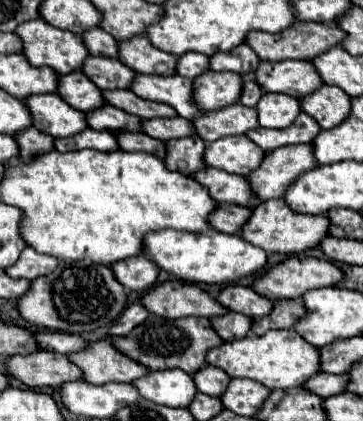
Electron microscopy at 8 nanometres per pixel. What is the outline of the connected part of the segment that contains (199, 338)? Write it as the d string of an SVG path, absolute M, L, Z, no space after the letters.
M150 315L138 329L128 333L126 337L112 337L112 345L118 347L124 355L132 357L134 361L154 369L182 369L186 373L196 373L206 365L206 353L224 341L220 335L210 327L204 325L204 319L198 317L184 317L184 319L162 319Z

